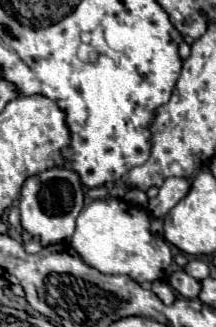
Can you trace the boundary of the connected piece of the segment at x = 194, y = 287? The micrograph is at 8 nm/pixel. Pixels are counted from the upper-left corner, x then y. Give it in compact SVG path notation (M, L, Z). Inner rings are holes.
M177 269L171 279L169 279L169 285L183 297L187 299L195 299L199 295L199 283L197 279L193 279L191 275L187 275L183 269Z

